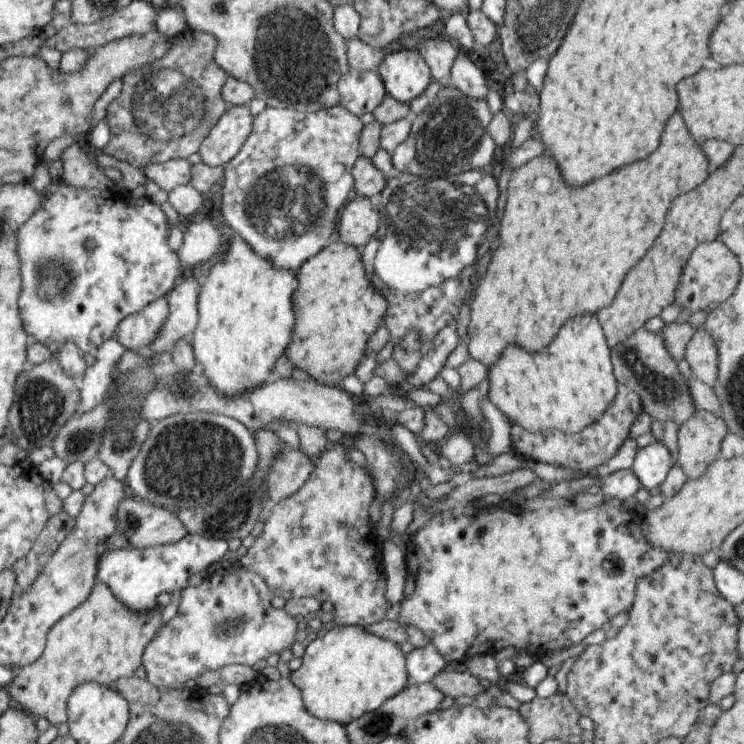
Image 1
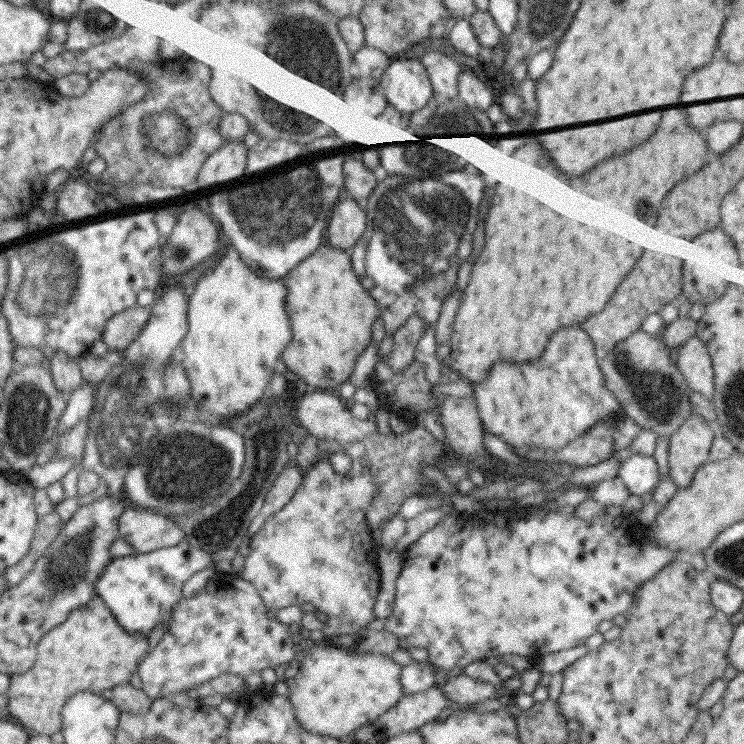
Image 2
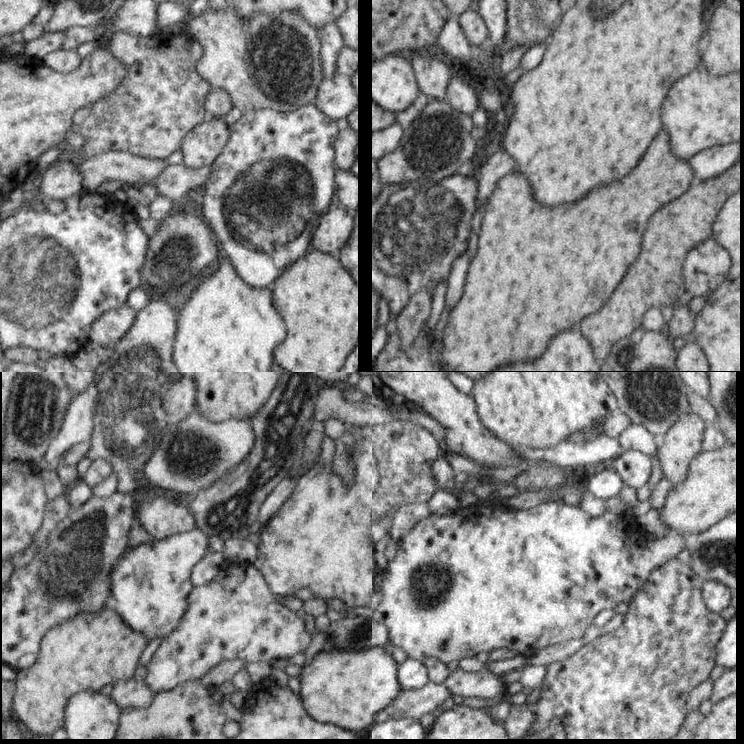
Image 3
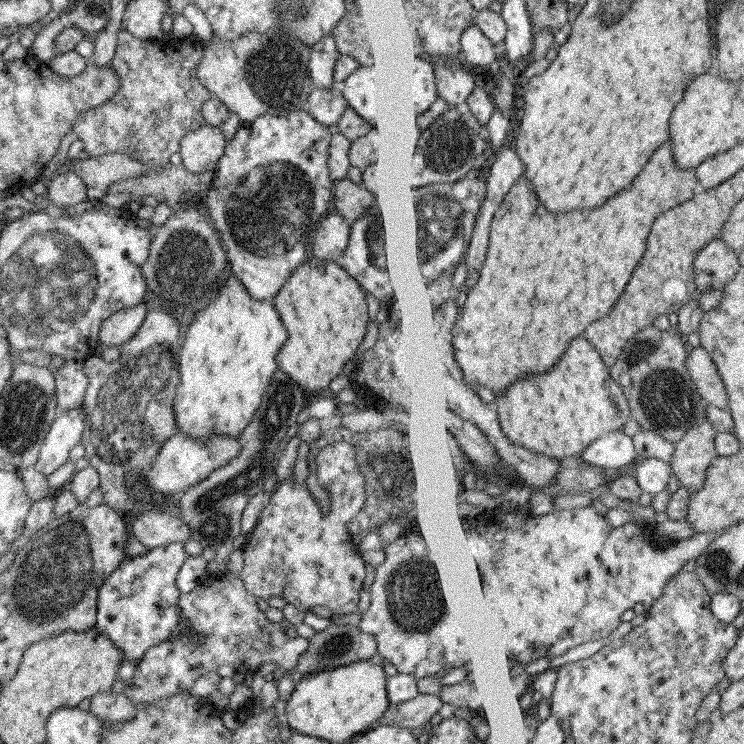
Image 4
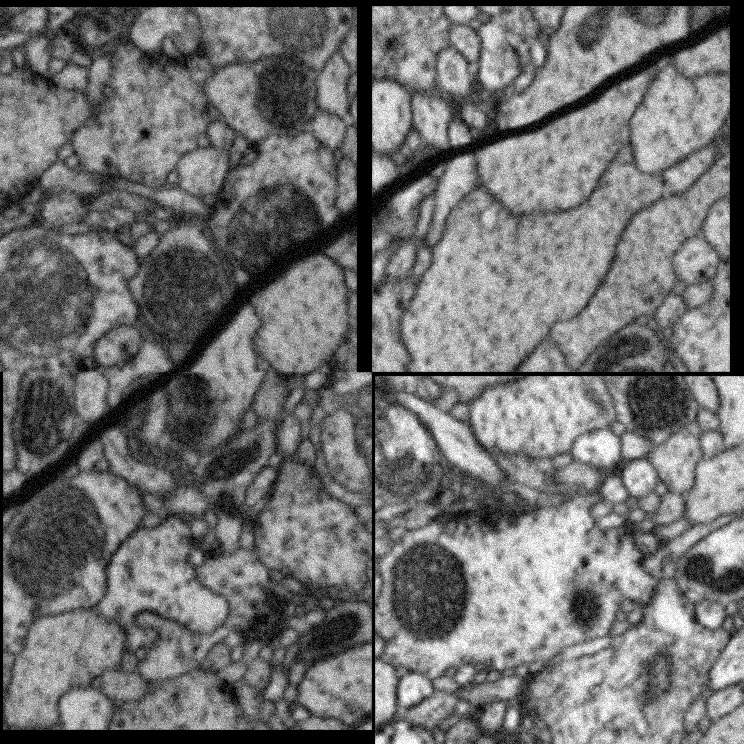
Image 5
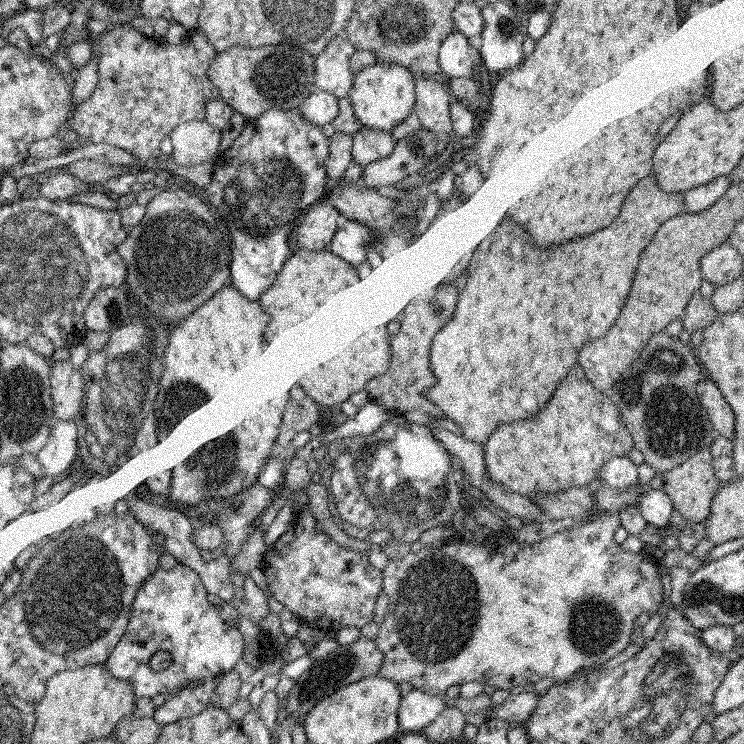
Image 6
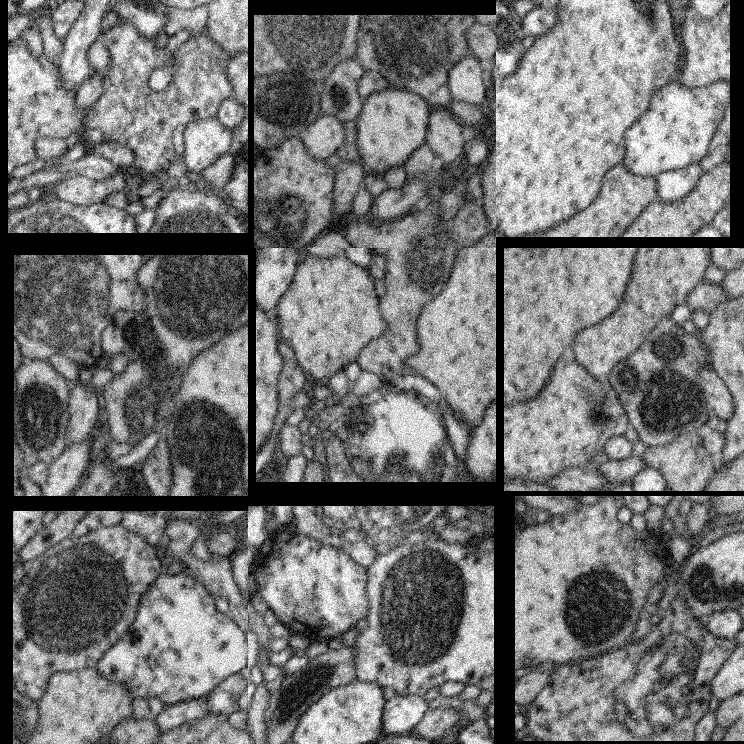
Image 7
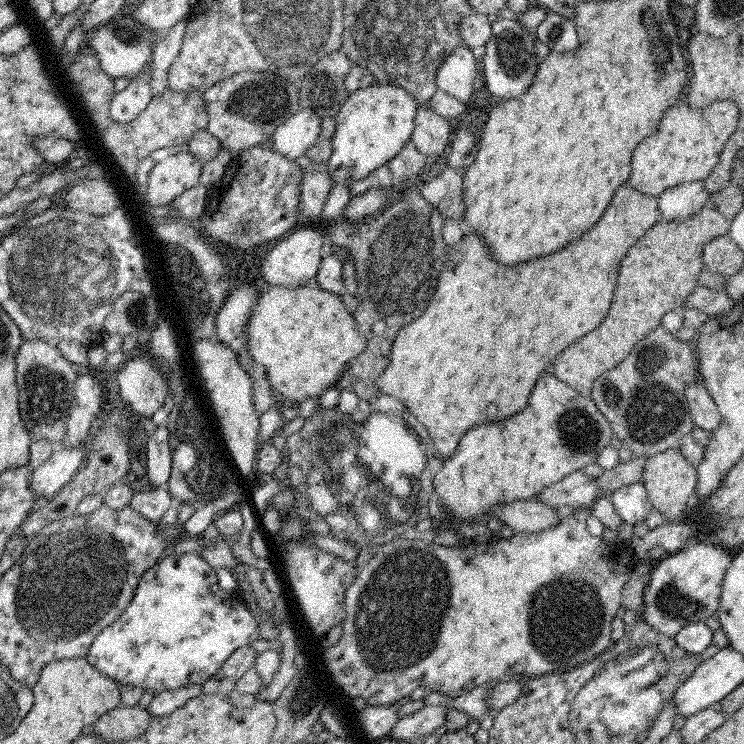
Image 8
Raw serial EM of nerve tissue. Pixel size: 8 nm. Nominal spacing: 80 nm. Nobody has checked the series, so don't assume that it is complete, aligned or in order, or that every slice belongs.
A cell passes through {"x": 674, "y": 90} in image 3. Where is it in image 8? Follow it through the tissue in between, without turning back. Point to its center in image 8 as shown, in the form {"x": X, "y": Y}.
{"x": 685, "y": 151}

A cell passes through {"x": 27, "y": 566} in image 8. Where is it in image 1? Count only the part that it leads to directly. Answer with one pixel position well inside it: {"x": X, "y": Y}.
{"x": 18, "y": 641}

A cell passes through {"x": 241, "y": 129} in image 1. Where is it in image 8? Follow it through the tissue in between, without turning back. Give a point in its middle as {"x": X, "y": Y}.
{"x": 171, "y": 178}

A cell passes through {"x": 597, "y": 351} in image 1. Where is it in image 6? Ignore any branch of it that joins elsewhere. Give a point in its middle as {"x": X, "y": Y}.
{"x": 563, "y": 448}

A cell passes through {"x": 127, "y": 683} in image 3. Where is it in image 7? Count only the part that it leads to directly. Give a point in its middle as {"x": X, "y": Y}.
{"x": 131, "y": 735}

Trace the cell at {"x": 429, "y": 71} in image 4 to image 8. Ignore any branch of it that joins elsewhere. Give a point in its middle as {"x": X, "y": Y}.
{"x": 373, "y": 126}

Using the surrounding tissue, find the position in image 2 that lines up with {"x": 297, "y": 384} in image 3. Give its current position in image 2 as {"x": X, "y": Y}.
{"x": 289, "y": 394}

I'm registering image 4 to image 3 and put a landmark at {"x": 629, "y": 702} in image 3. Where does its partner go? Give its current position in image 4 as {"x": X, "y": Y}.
{"x": 645, "y": 706}

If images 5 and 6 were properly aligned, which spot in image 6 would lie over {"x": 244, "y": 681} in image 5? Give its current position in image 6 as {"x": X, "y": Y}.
{"x": 254, "y": 713}

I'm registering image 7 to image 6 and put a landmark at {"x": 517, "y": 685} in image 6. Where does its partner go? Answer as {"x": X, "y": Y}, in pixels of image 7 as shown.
{"x": 524, "y": 665}

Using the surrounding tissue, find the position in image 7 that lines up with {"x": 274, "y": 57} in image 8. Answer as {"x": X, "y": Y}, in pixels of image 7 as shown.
{"x": 291, "y": 65}

